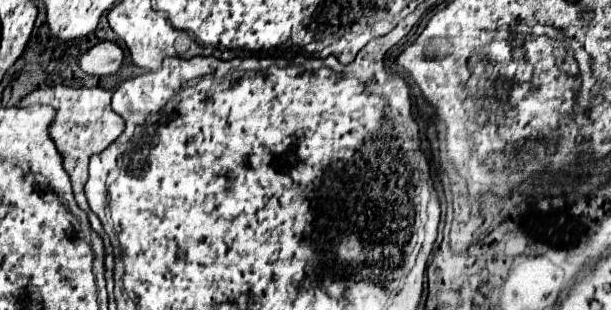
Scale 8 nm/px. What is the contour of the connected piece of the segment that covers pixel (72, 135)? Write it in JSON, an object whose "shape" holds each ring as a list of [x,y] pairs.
{"shape":[[[55,86],[55,88],[45,88],[45,90],[35,90],[27,94],[17,106],[27,106],[27,104],[49,104],[55,108],[55,120],[49,126],[49,136],[53,138],[57,150],[63,156],[63,166],[65,172],[71,178],[71,186],[75,192],[75,200],[81,210],[87,212],[91,228],[101,236],[109,238],[103,232],[103,226],[99,218],[91,212],[87,198],[83,194],[83,186],[87,182],[87,166],[89,158],[101,150],[105,150],[125,128],[125,122],[119,114],[111,110],[111,92],[101,90],[101,88],[69,88],[69,86]]]}

